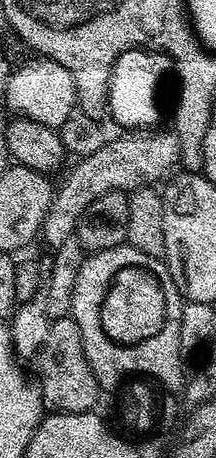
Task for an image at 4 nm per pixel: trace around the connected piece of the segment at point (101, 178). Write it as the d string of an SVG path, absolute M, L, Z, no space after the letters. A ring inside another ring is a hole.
M155 131L140 132L138 134L140 137L119 137L116 141L104 140L99 149L93 151L93 155L78 158L74 162L76 165L72 167L71 174L54 190L51 206L43 220L41 235L43 239L47 239L51 247L58 247L61 243L65 243L65 239L76 236L80 219L87 214L88 207L97 199L101 199L107 193L134 191L154 186L159 183L155 181L161 180L160 182L162 182L172 172L170 169L174 167L175 160L178 162L181 157L178 137L171 131L167 131L167 133L151 132Z

